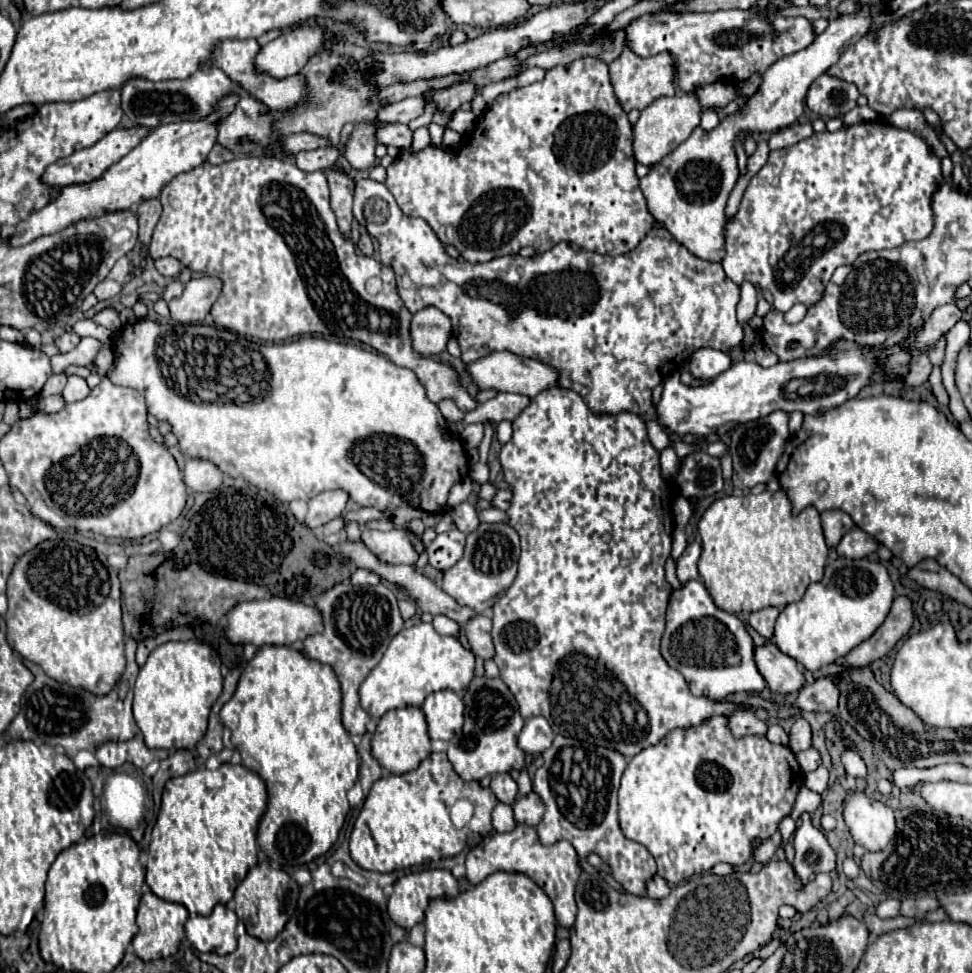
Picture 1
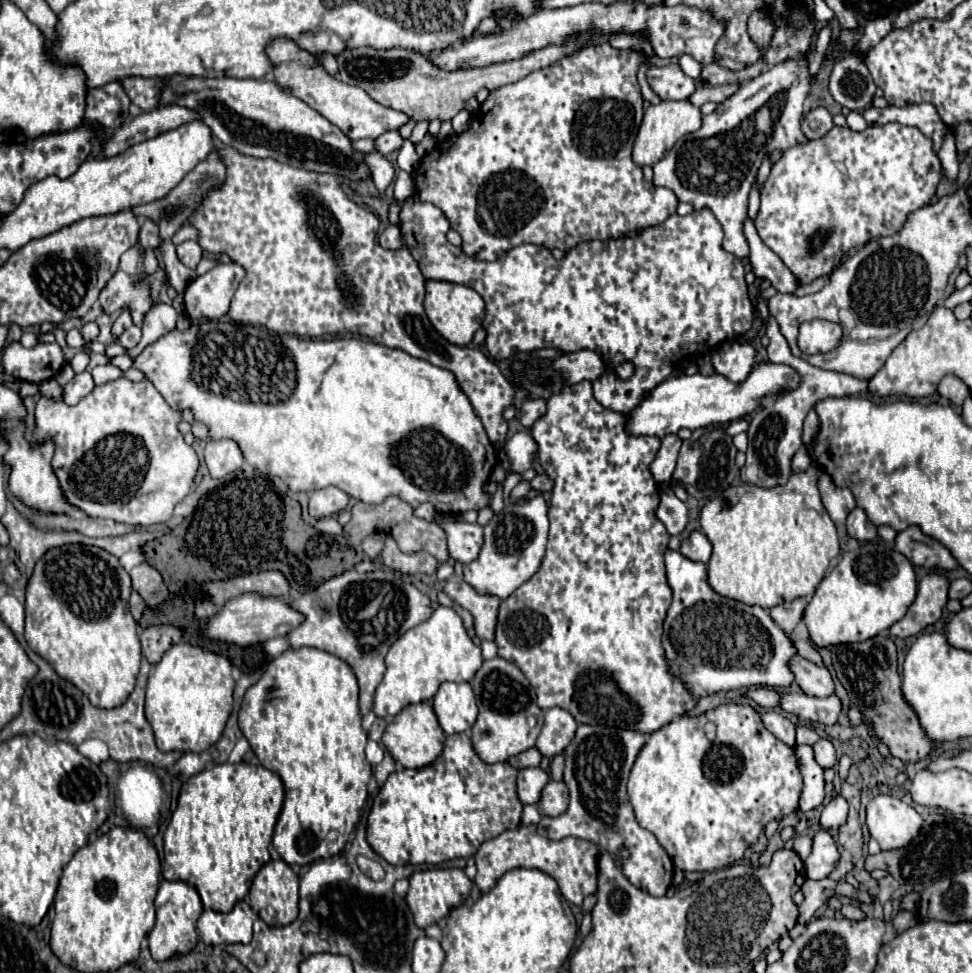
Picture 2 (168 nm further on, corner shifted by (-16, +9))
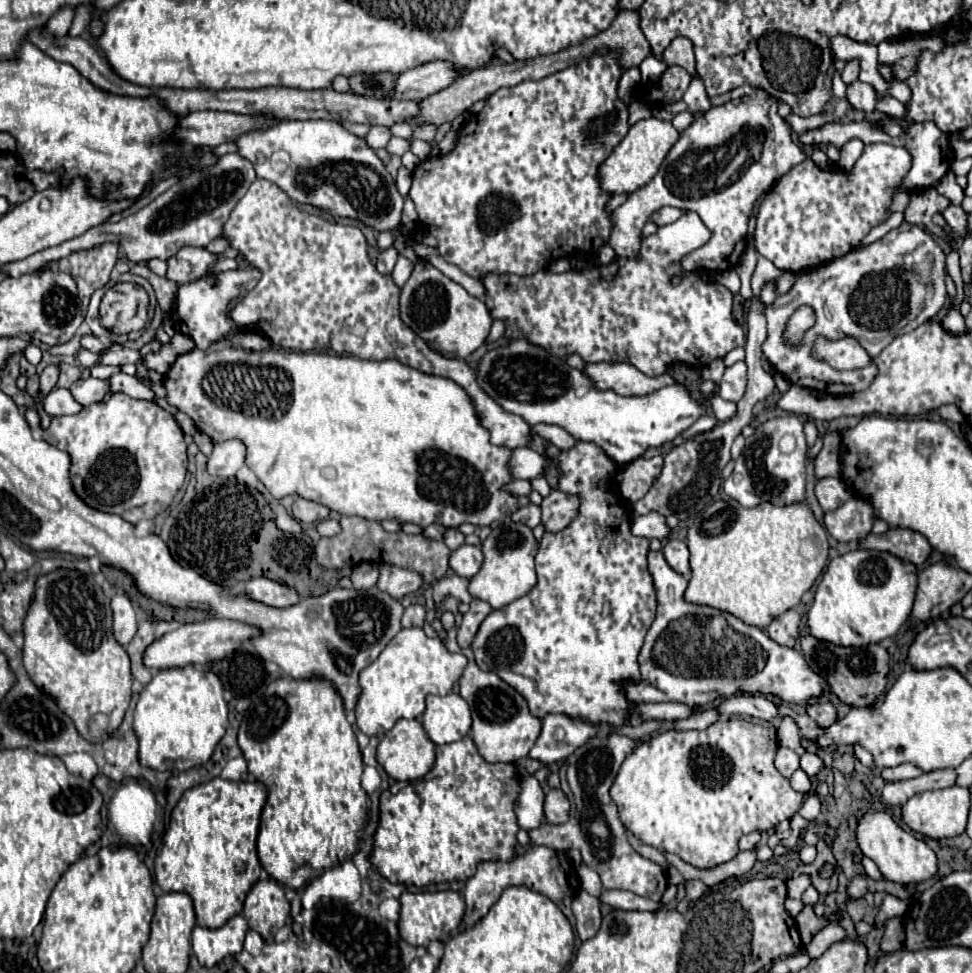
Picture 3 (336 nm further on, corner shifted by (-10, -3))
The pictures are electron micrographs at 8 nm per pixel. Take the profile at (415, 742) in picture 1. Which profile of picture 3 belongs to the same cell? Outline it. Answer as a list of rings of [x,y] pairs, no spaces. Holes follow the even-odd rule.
[[[398,720],[394,728],[388,730],[380,740],[376,760],[386,770],[386,774],[394,780],[418,780],[426,776],[426,772],[430,772],[430,768],[434,766],[436,744],[426,736],[418,720]]]

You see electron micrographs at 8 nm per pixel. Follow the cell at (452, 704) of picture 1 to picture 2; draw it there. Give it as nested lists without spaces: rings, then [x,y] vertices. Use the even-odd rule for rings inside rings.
[[[442,682],[432,706],[446,734],[470,730],[478,716],[476,698],[468,682]]]

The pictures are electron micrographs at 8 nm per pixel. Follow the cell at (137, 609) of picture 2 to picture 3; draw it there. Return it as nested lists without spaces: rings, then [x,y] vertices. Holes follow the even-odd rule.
[[[116,594],[112,598],[112,610],[114,610],[114,636],[122,646],[128,646],[138,630],[136,610],[132,608],[130,598],[124,594]]]

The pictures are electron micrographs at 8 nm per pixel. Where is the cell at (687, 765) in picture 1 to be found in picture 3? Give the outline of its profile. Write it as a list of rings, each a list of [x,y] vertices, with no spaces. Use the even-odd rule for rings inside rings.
[[[742,718],[720,720],[706,730],[666,730],[644,742],[622,762],[610,788],[620,820],[644,844],[674,854],[700,870],[714,870],[738,854],[738,840],[750,832],[768,832],[790,820],[802,806],[804,796],[790,786],[776,768],[776,732],[772,726]]]

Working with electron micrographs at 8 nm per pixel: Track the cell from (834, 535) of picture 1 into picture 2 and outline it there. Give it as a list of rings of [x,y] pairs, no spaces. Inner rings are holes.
[[[824,474],[820,478],[818,488],[822,494],[822,502],[824,502],[830,518],[834,520],[834,524],[844,526],[844,516],[848,516],[848,512],[856,506],[856,500],[854,500],[850,488],[836,486],[828,474]]]

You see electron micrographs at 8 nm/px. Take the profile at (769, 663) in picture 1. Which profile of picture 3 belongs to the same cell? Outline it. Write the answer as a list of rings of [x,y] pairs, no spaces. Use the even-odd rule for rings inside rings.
[[[812,698],[808,704],[806,704],[806,712],[810,718],[814,718],[820,726],[828,726],[834,718],[836,718],[836,708],[826,702],[826,700],[818,700],[818,698]]]

